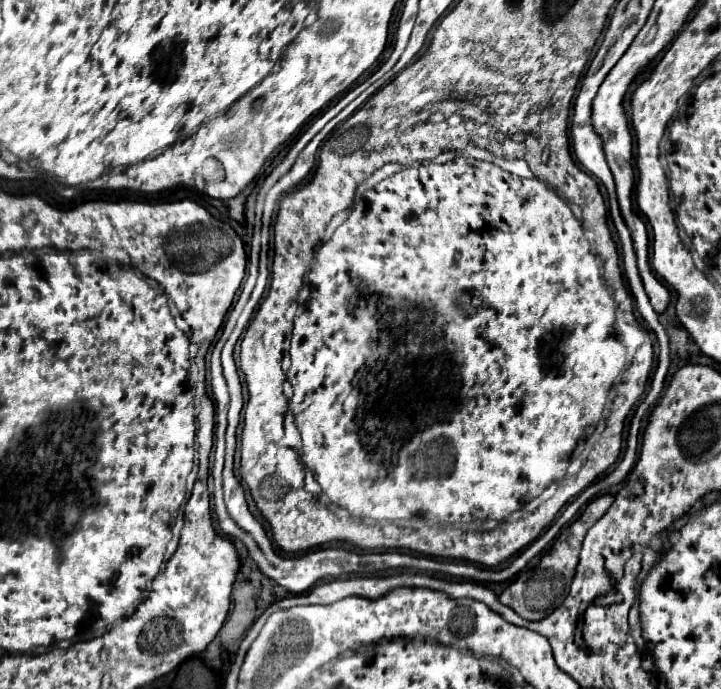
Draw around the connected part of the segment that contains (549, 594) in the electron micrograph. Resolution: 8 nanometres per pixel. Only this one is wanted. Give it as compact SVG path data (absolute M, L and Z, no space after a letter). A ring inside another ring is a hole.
M604 495L604 497L598 497L592 503L588 503L588 507L582 511L582 515L574 523L570 523L566 529L560 531L558 539L554 541L552 549L542 557L540 565L536 569L520 573L518 579L512 581L504 589L504 593L500 595L500 603L508 605L522 619L528 619L528 621L540 621L546 615L550 615L554 609L558 609L570 593L570 581L572 581L574 569L578 565L578 555L580 555L580 549L582 549L582 541L584 541L588 529L608 511L612 501L614 501L612 495ZM524 593L526 593L526 599L524 599Z

